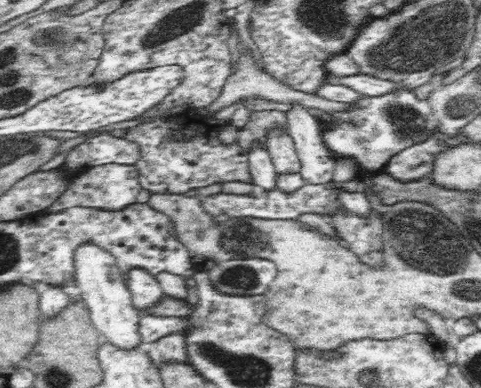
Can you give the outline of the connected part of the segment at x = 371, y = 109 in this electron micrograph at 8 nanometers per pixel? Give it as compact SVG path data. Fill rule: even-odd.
M394 89L378 97L362 95L344 111L326 113L322 145L330 151L334 161L352 159L358 167L358 177L374 177L384 173L392 157L412 145L428 141L440 127L428 99L418 99L414 89Z

